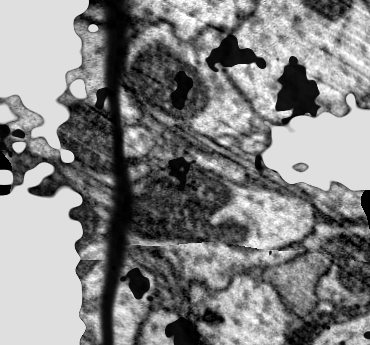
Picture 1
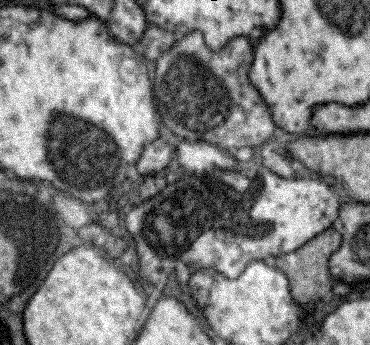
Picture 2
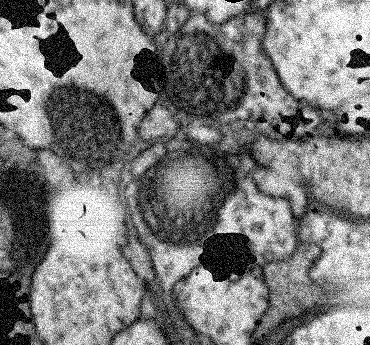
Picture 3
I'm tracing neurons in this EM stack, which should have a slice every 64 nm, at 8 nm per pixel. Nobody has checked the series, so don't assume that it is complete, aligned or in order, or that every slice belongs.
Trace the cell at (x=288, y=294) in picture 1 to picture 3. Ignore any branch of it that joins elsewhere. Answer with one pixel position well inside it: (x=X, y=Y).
(x=291, y=290)

